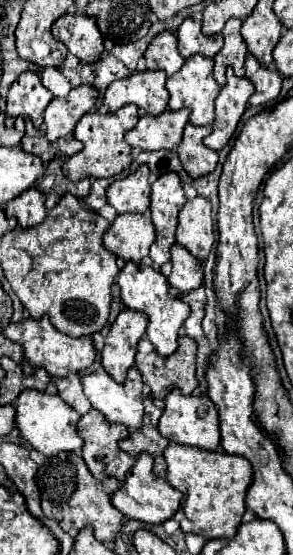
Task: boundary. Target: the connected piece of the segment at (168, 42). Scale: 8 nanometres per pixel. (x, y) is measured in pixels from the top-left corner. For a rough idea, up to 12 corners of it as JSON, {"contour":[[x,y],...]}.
{"contour":[[162,32],[144,58],[148,70],[178,72],[184,58],[176,36]]}

